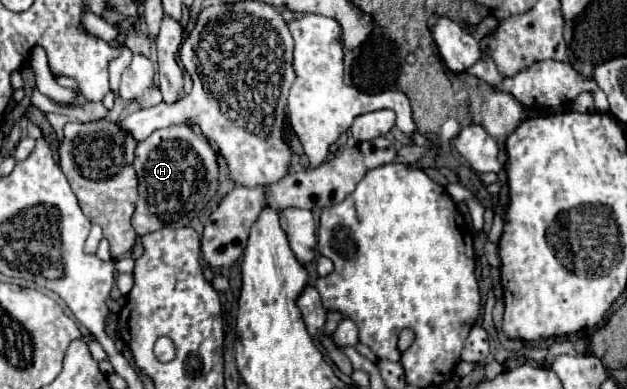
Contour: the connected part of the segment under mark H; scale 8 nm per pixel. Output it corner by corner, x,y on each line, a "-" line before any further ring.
172,125
154,131
136,147
134,169
138,173
140,199
132,217
138,235
152,233
162,227
184,227
208,205
220,185
220,163
216,149
186,125

